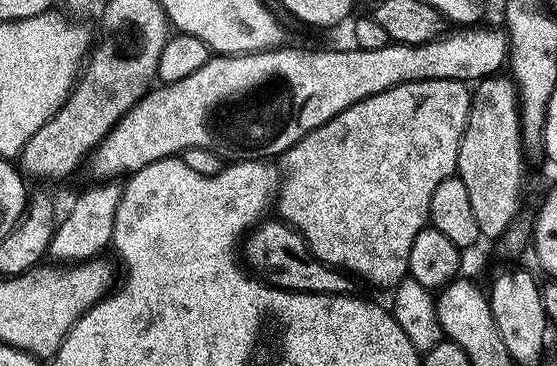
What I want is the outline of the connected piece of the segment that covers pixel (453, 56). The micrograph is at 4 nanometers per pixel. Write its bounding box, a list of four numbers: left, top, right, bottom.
[87,26,509,182]

